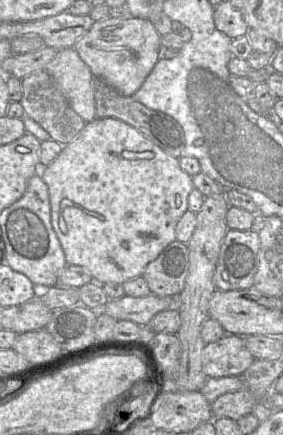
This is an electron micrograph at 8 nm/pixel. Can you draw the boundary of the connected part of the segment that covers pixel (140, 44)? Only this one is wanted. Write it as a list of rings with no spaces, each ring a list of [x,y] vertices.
[[[109,17],[93,22],[90,30],[74,45],[83,62],[90,68],[94,78],[100,78],[123,96],[132,96],[144,83],[155,64],[159,60],[160,39],[153,23],[148,19],[120,19]]]

